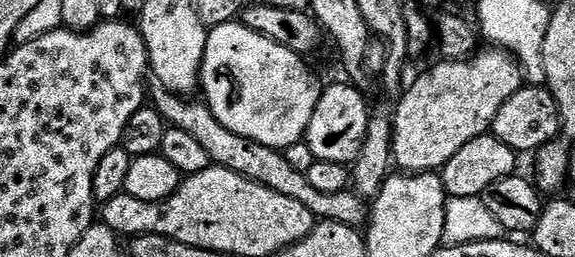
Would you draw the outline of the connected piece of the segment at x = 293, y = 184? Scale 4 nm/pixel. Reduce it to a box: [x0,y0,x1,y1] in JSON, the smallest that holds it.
[150,88,370,227]

